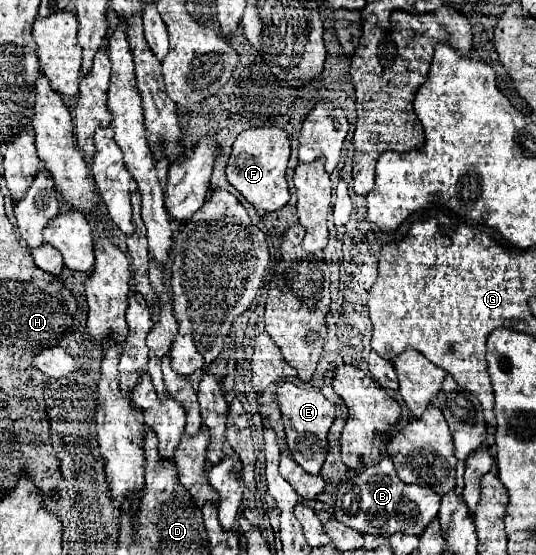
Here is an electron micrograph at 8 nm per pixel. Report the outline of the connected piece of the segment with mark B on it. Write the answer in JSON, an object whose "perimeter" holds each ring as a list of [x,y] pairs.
{"perimeter":[[[383,458],[379,464],[367,468],[365,472],[345,478],[337,484],[337,504],[335,518],[345,526],[351,526],[363,534],[395,534],[405,532],[421,536],[425,526],[437,518],[441,506],[441,496],[429,488],[417,484],[405,484],[399,480],[391,458]]]}

